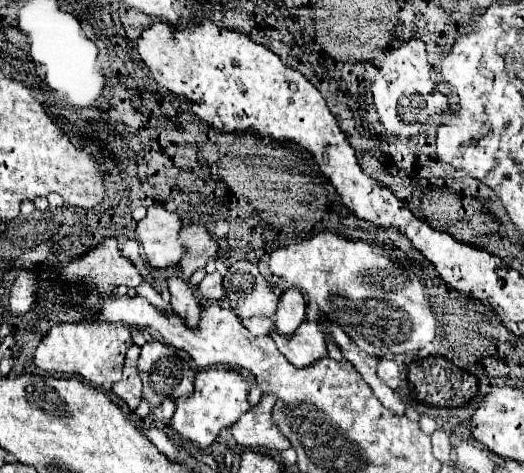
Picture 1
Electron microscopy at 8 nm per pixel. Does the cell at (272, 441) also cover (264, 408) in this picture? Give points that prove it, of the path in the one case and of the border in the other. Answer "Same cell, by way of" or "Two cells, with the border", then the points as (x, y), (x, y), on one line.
Same cell, by way of (264, 433), (264, 425), (258, 414)

